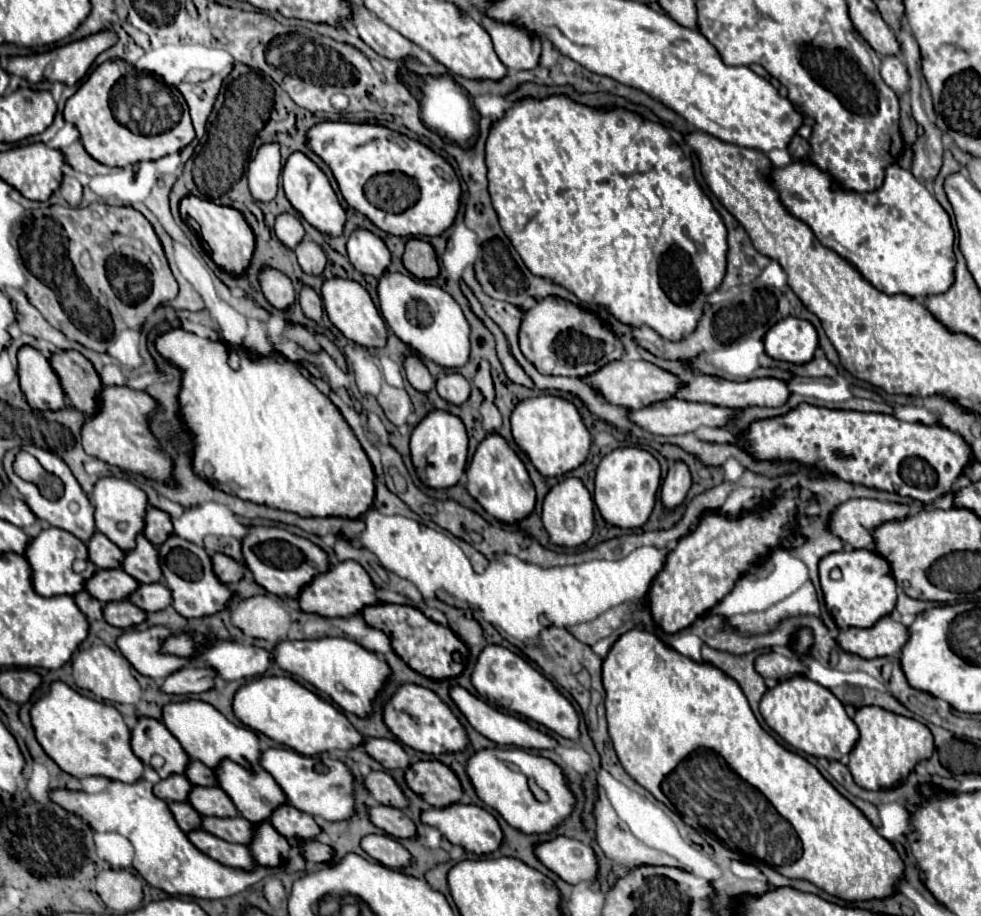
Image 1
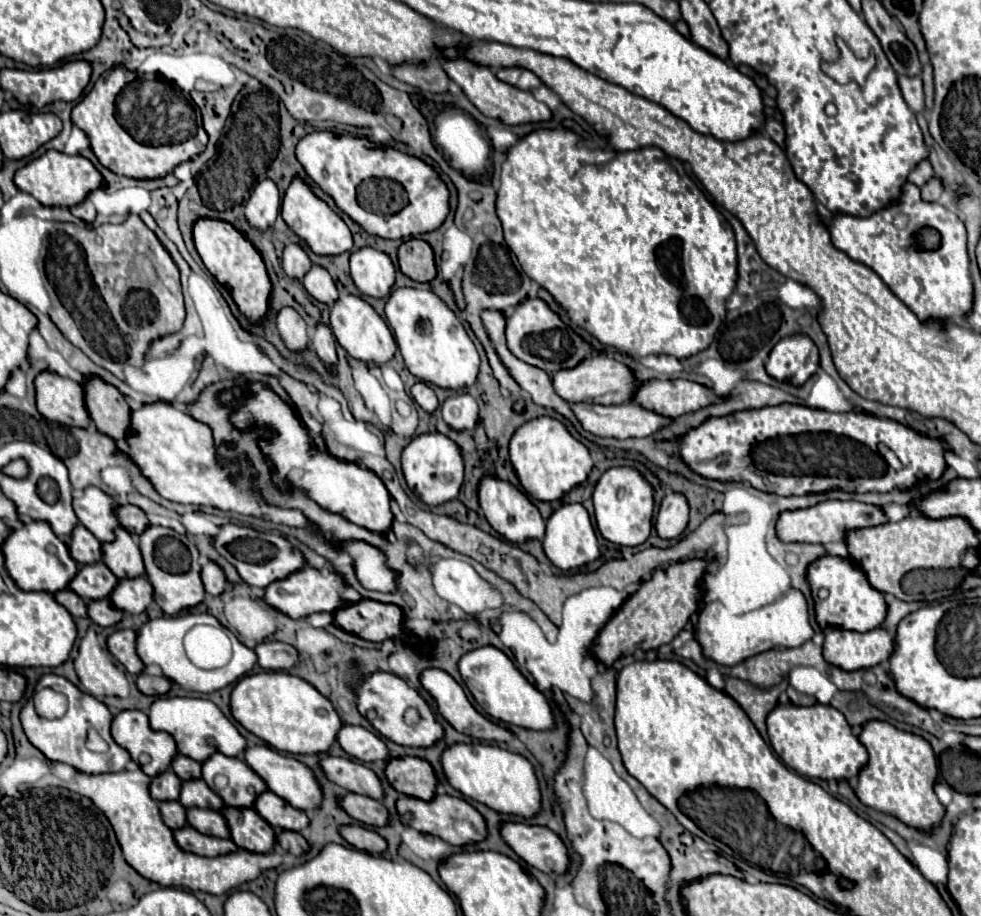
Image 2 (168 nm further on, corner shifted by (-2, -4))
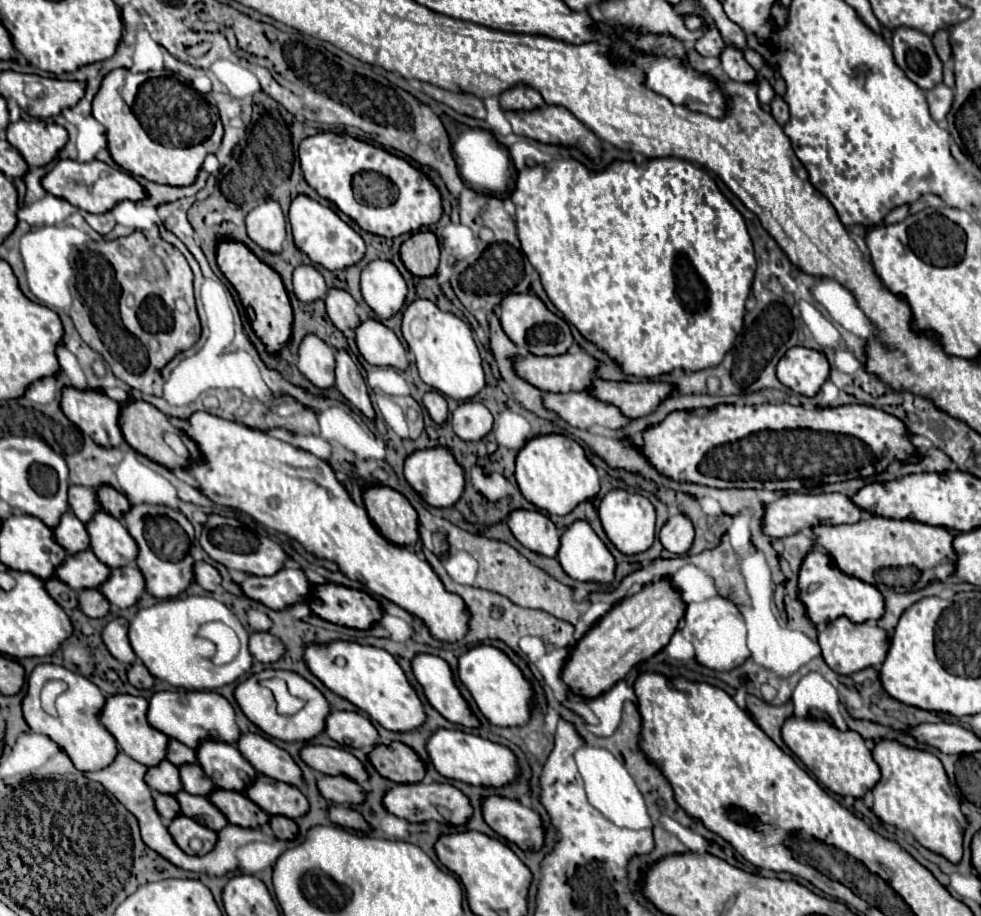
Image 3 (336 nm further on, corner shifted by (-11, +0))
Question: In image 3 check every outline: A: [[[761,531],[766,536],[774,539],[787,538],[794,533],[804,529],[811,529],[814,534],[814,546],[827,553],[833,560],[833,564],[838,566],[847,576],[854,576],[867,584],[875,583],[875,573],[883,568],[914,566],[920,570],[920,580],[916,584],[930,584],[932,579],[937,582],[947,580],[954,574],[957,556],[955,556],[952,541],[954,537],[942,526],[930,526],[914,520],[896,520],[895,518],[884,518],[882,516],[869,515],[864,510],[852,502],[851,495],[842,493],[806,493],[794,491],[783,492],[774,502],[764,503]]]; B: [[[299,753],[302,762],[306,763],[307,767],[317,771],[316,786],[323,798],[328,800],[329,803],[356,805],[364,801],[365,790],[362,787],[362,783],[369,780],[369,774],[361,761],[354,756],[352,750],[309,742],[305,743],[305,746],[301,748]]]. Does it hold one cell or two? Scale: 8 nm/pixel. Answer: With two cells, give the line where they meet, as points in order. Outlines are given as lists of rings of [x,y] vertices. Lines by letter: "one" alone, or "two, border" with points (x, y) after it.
A: two, border (867, 513), (854, 523), (818, 524), (812, 529)
B: two, border (318, 775), (342, 774), (361, 784)

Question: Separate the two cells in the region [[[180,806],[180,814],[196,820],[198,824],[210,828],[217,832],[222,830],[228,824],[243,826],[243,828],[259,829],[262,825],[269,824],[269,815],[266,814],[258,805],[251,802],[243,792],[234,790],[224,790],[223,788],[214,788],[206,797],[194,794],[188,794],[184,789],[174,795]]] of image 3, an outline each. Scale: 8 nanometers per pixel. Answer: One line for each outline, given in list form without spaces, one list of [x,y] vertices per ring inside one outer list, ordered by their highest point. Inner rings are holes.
[[[214,788],[206,798],[222,812],[229,824],[255,829],[269,824],[269,815],[251,802],[243,792]]]
[[[182,789],[174,795],[174,798],[180,806],[180,814],[196,820],[198,824],[202,824],[214,832],[218,833],[219,830],[229,824],[222,812],[204,796],[188,794]]]

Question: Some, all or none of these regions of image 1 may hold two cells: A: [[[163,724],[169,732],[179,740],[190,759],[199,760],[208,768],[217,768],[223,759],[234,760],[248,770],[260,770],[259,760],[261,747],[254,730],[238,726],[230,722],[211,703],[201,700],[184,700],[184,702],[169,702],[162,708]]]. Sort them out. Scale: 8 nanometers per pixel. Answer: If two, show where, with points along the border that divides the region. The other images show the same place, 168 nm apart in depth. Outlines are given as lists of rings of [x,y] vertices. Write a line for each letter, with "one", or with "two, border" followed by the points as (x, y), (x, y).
A: one

